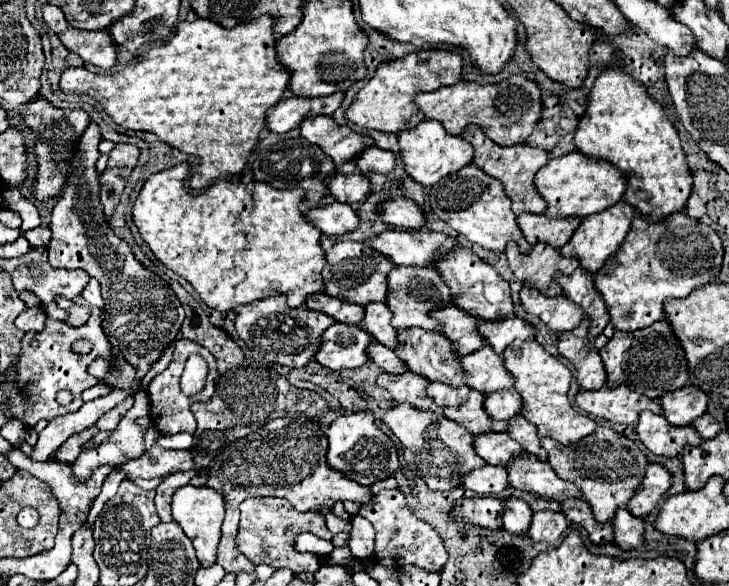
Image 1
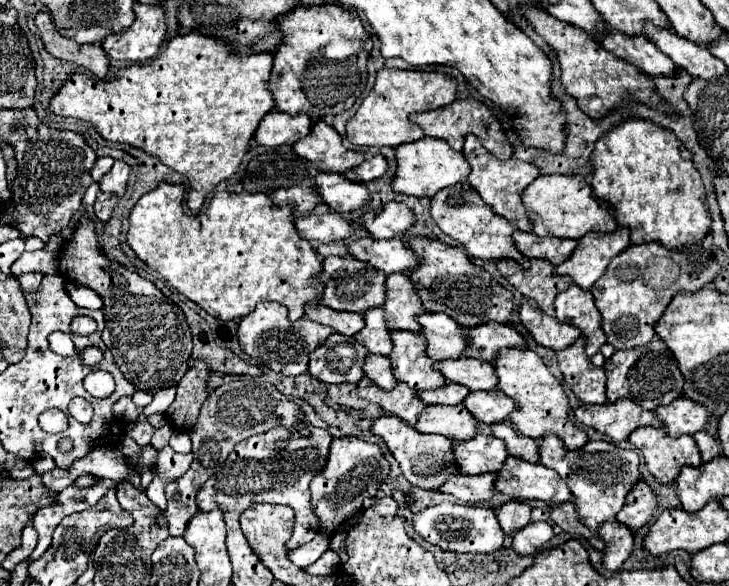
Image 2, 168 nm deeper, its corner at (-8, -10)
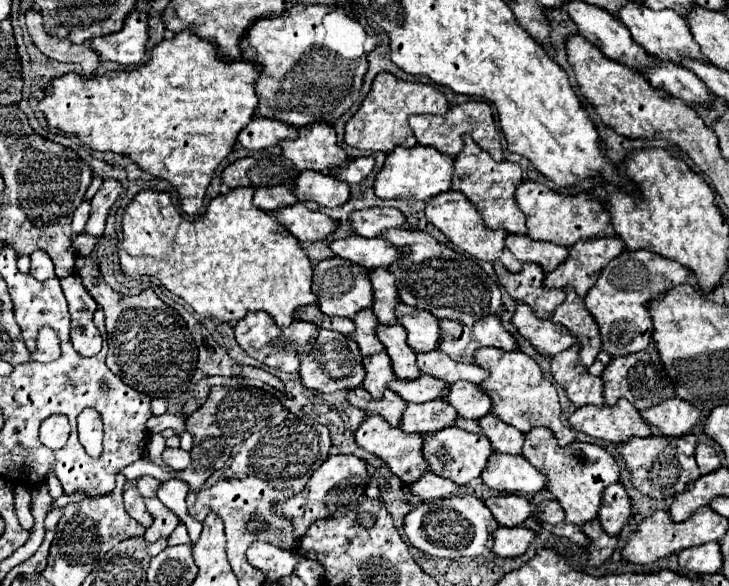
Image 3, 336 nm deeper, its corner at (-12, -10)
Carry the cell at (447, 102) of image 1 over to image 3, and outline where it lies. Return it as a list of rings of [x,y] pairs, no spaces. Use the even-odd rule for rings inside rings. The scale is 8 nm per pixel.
[[[464,102],[458,106],[452,106],[444,116],[410,116],[410,128],[418,140],[420,146],[432,146],[442,154],[448,156],[456,156],[460,152],[460,148],[464,148],[462,144],[462,134],[470,134],[474,138],[474,142],[486,150],[496,162],[502,160],[502,148],[500,148],[500,132],[496,130],[494,118],[492,118],[492,110],[486,102]]]

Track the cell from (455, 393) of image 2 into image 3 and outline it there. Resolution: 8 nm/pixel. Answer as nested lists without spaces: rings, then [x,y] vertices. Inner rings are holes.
[[[418,376],[414,380],[392,380],[388,382],[388,388],[394,390],[398,396],[402,396],[402,400],[406,402],[430,402],[430,400],[440,400],[440,396],[444,394],[444,388],[448,384],[444,384],[444,380],[436,380],[434,376]]]

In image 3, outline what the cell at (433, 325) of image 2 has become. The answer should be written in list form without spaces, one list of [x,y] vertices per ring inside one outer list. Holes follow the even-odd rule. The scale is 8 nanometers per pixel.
[[[404,302],[396,306],[398,324],[406,328],[406,342],[414,352],[436,350],[440,328],[436,318],[428,310],[416,310]]]

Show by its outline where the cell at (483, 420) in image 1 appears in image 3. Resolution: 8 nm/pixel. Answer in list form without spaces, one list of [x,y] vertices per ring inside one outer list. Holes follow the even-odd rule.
[[[432,400],[432,402],[424,402],[424,404],[408,404],[402,420],[400,420],[400,428],[404,432],[436,432],[448,426],[454,426],[456,420],[456,410],[444,402],[444,400]]]

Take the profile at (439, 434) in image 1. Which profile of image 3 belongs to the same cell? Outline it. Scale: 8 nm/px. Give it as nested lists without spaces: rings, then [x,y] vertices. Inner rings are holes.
[[[366,416],[364,422],[358,426],[358,430],[354,432],[354,438],[362,450],[384,460],[388,464],[388,468],[394,472],[394,476],[398,476],[404,484],[410,484],[412,480],[416,480],[416,476],[426,472],[428,464],[424,464],[424,456],[420,452],[420,448],[422,448],[420,434],[406,434],[400,428],[390,426],[386,420],[380,420],[380,416]]]

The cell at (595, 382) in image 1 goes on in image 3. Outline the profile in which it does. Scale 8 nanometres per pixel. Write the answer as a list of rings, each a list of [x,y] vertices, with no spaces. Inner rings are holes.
[[[574,344],[568,350],[554,356],[554,360],[550,362],[552,376],[566,390],[568,400],[576,408],[580,408],[584,404],[602,406],[604,404],[602,378],[590,376],[582,364],[576,364],[578,352],[580,352],[580,348],[576,348],[576,344]]]

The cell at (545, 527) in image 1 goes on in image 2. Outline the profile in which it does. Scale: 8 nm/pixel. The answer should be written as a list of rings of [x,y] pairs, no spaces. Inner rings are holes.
[[[530,522],[528,526],[522,528],[522,532],[516,532],[512,536],[512,548],[518,554],[538,554],[544,544],[554,538],[554,528],[548,522]]]

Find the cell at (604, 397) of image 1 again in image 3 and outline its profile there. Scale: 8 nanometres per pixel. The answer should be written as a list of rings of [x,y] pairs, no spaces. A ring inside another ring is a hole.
[[[620,400],[614,406],[582,406],[568,422],[574,430],[582,430],[596,440],[612,444],[628,442],[634,436],[650,436],[650,426],[644,424],[640,412],[632,408],[628,400]]]

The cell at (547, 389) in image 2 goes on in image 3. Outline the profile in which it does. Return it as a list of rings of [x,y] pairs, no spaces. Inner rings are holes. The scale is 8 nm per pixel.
[[[480,348],[474,352],[474,362],[488,370],[488,378],[480,382],[480,388],[490,396],[494,416],[518,428],[520,432],[528,432],[528,428],[536,424],[546,426],[562,446],[574,442],[574,432],[560,422],[560,402],[554,384],[544,378],[538,364],[528,354],[520,350],[500,352],[498,348]]]

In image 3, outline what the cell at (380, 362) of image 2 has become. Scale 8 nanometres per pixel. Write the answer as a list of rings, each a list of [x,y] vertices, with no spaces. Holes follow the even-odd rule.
[[[378,352],[378,354],[372,354],[372,356],[364,356],[362,366],[366,370],[362,386],[370,392],[370,396],[374,400],[380,400],[380,396],[386,390],[388,380],[394,380],[394,372],[392,372],[392,364],[388,360],[388,354]]]

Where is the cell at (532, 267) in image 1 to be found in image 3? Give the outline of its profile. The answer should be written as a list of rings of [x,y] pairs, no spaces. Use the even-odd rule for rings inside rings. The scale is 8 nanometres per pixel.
[[[494,262],[494,272],[500,284],[506,288],[506,292],[516,302],[528,304],[540,320],[550,320],[556,306],[564,302],[564,290],[544,288],[542,286],[544,272],[532,262],[524,262],[518,274],[512,274],[500,262]]]

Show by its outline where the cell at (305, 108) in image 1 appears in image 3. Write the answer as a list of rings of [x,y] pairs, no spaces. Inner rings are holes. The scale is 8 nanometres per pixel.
[[[256,116],[248,128],[244,128],[236,142],[246,148],[246,150],[262,150],[268,146],[276,146],[278,142],[286,140],[286,138],[296,138],[296,128],[278,122],[278,120],[268,120],[268,118],[260,118]]]

